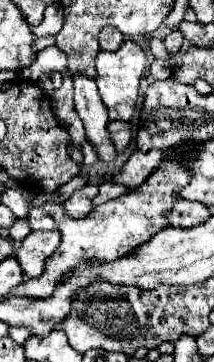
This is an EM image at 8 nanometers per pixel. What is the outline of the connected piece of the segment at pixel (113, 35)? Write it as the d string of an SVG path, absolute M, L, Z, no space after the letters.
M102 29L100 33L100 49L102 51L116 51L124 43L122 33L118 29Z

